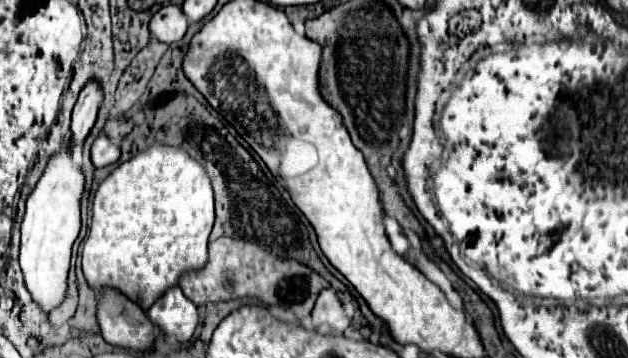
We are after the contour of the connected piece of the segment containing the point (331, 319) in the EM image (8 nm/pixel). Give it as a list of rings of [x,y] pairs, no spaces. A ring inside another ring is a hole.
[[[326,288],[320,292],[312,310],[312,322],[314,326],[328,324],[334,332],[344,332],[350,326],[350,318],[344,314],[342,304],[336,298],[332,288]]]

